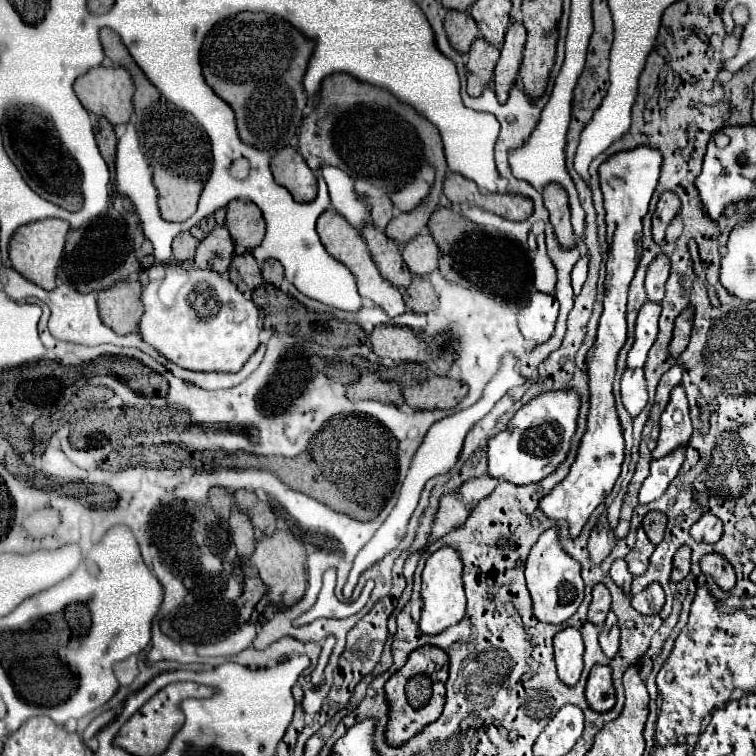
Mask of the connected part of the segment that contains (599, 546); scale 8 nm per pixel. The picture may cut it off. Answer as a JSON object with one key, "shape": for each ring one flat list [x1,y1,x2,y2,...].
{"shape":[[602,515,588,537,590,561,594,565,600,565,610,555,610,551,612,547,610,547,610,537,608,537,608,521,606,521,606,515]]}

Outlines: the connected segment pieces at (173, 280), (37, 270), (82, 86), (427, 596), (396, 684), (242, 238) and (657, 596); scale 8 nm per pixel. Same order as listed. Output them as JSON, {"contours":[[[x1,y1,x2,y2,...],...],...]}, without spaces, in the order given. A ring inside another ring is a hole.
{"contours":[[[168,265,164,279,152,279,144,287,142,303,144,341,184,369,236,373,258,349,258,307,214,269,186,271,180,265]],[[42,219,28,225,22,225,10,241,10,261,14,269,30,279,32,283,40,285,42,289,54,289,56,287,56,267,64,253,66,233,70,231,70,223,64,219]],[[94,67,76,79,74,91,88,111,106,117,112,125,128,123,134,113,134,81,124,67]],[[442,547,426,561,422,571,422,615,420,629,426,635,438,635,444,629,462,621,466,611,466,595,462,587,462,563,452,547]],[[424,645,422,649,416,649,410,657,408,663,394,673,386,685,386,701,388,701,388,725,386,725,386,743,392,747,404,745,408,739,418,735,422,727,428,723,436,721,442,713,444,707,444,683,448,677,448,657,442,653,438,647]],[[234,199,226,205,226,227,236,243,244,249,254,249,264,237,264,217,262,211,250,203]],[[658,583,648,585,642,593,632,595,632,607,640,615,658,615,664,607,664,591]]]}

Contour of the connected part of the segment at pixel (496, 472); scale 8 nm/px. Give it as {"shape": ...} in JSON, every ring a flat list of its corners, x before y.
{"shape":[[554,391,534,397,512,417,502,433,488,441,488,475,514,485,528,485,554,473,568,455,578,409,580,399,574,391]]}

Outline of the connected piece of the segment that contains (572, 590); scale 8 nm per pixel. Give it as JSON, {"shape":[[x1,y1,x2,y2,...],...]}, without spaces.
{"shape":[[556,527,544,531,526,559,526,583,532,595,532,613,542,623,564,623,580,607,584,599,584,583,580,577,580,565,562,551,558,545]]}

